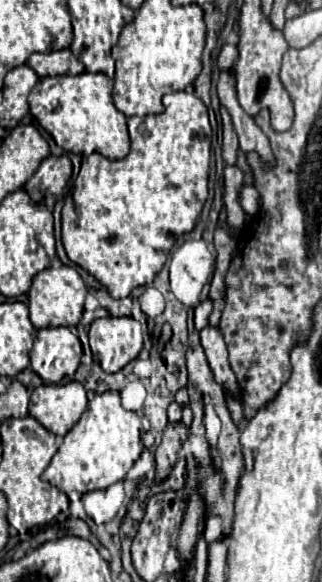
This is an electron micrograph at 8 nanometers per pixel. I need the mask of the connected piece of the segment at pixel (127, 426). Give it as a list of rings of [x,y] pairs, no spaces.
[[[107,391],[95,395],[89,401],[85,413],[63,437],[59,451],[41,477],[63,493],[89,493],[95,489],[107,489],[109,485],[125,479],[127,471],[133,467],[141,453],[143,441],[139,415],[123,409],[117,391]]]

